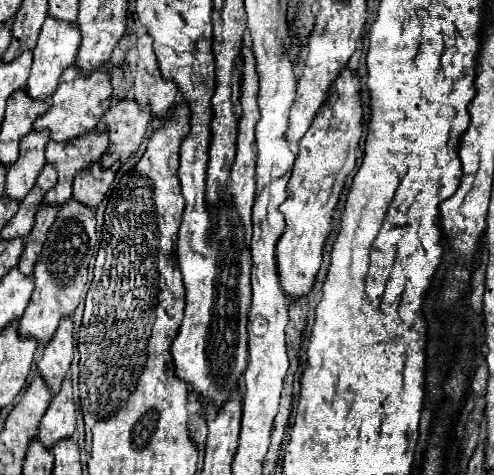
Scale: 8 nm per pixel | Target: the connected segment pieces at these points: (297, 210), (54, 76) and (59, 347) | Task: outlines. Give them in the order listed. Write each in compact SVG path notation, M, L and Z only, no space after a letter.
M344 69L330 87L328 103L322 105L310 129L300 141L300 151L288 183L288 199L280 205L286 217L286 229L276 245L278 277L290 299L302 299L310 293L322 263L322 247L332 229L332 211L338 203L346 177L356 167L356 151L362 137L360 77Z
M48 17L44 21L44 25L40 29L40 35L38 35L38 45L34 49L32 71L30 71L30 77L28 77L28 83L26 83L28 97L32 97L36 101L42 101L42 99L48 99L56 91L62 71L68 69L70 65L74 65L74 61L76 61L78 45L80 45L80 31L78 31L76 25L64 23L64 21L52 19L52 17Z
M62 319L60 327L56 329L56 333L52 337L52 341L44 347L42 361L38 363L38 373L46 381L46 385L48 385L48 389L52 393L60 391L62 379L70 371L72 355L74 355L72 321L70 319Z

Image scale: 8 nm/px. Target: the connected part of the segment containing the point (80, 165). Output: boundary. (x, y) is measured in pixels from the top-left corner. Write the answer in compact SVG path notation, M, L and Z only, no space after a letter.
M86 133L68 143L48 143L46 147L46 163L52 163L58 171L58 185L54 191L48 191L44 197L44 205L62 207L68 199L72 199L72 181L78 173L88 171L94 163L102 159L108 149L106 133Z

